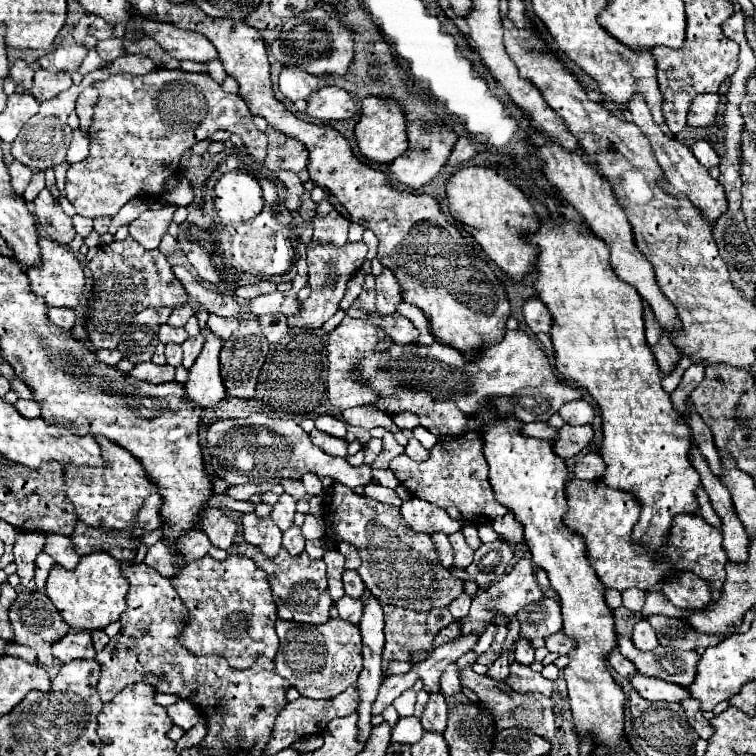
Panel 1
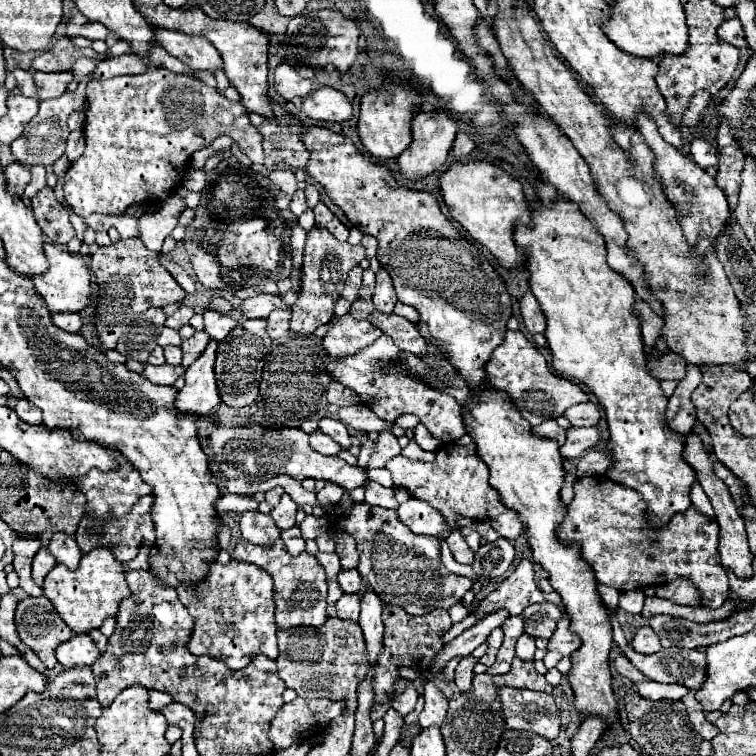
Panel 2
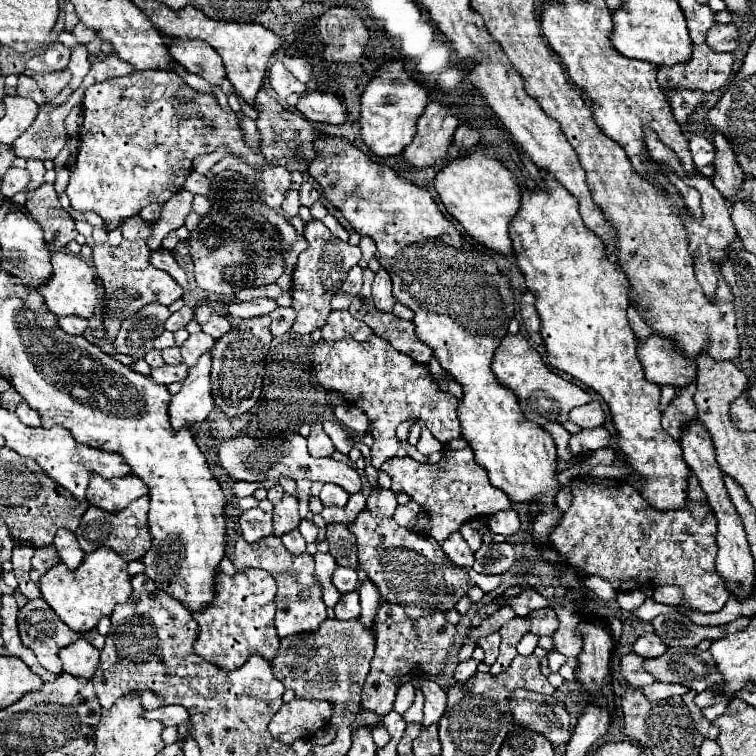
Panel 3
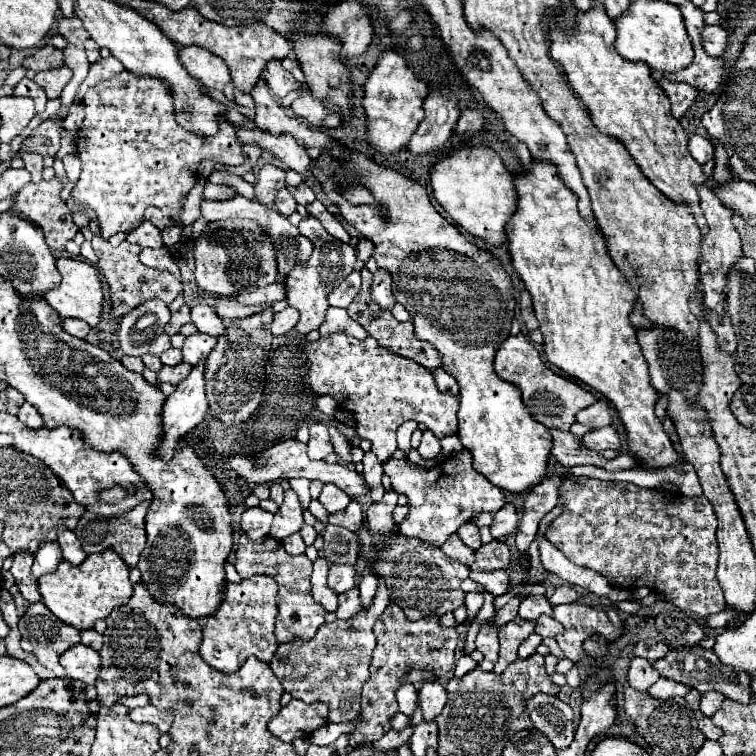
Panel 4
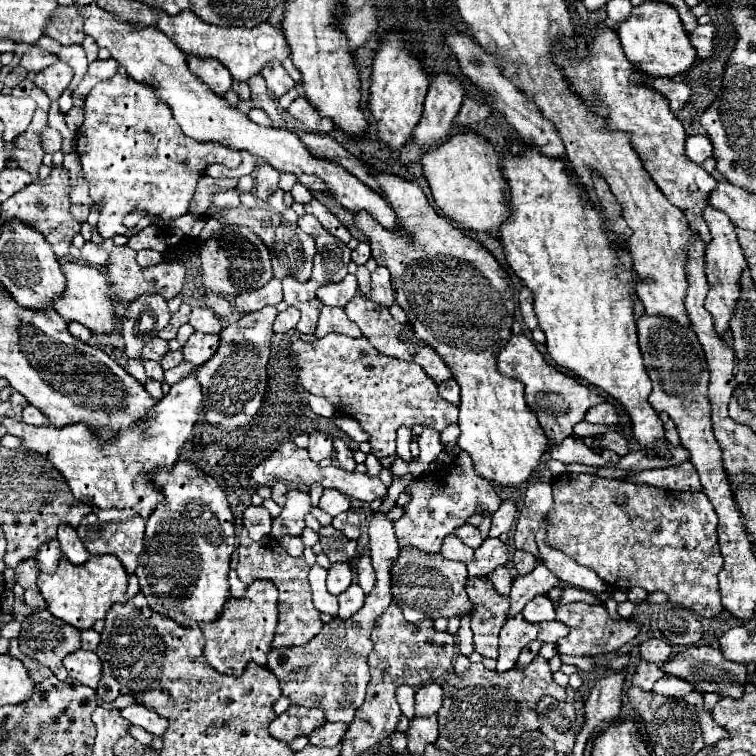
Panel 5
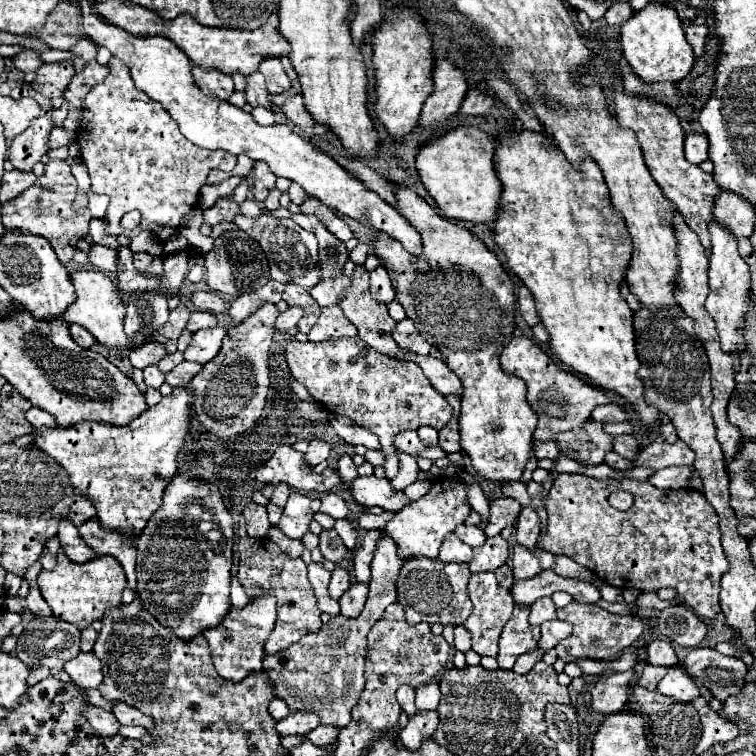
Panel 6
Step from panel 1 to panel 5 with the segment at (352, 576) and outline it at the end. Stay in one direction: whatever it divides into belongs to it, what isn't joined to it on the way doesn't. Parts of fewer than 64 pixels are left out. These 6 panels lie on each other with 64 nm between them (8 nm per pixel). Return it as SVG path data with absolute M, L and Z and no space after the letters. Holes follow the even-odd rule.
M332 564L328 570L328 592L342 594L352 584L352 568L348 564Z

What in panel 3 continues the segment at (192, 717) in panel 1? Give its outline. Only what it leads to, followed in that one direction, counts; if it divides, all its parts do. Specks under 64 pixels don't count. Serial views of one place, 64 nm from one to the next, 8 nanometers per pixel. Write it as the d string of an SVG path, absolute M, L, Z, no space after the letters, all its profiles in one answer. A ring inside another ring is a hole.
M160 706L160 708L156 708L156 710L144 712L144 716L146 716L148 720L154 718L154 720L162 722L164 728L168 728L168 726L178 726L180 722L188 720L188 712L186 712L182 706Z

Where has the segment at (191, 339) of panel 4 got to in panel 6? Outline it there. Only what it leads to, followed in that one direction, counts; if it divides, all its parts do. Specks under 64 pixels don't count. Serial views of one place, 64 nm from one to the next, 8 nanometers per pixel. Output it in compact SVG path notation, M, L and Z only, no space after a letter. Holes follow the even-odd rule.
M224 326L210 328L210 330L198 330L192 336L192 344L184 352L184 358L190 362L198 362L202 366L206 362L214 360L222 348L222 340L224 340L226 332L228 332L228 328L224 328Z

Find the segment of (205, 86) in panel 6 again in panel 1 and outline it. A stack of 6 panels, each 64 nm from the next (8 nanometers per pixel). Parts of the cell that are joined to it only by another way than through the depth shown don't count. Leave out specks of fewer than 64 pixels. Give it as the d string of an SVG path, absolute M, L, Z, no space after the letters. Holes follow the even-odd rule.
M142 20L142 30L146 36L154 38L172 58L192 60L192 62L210 62L218 58L212 42L198 32L182 30L172 24L162 24L156 20Z

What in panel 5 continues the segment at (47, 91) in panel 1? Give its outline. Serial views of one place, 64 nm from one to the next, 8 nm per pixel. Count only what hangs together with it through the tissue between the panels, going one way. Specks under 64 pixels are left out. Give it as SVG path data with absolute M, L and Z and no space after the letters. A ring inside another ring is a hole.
M56 62L56 64L40 70L34 78L34 84L36 84L36 88L44 90L50 100L58 100L62 96L62 92L68 88L72 76L74 76L74 70L68 64Z

